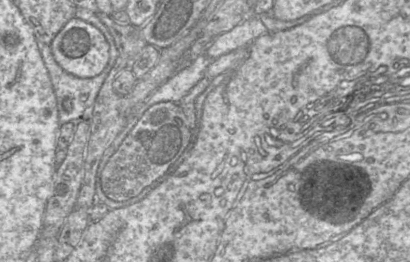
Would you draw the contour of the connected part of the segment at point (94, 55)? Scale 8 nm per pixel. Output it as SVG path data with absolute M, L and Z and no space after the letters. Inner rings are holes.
M77 17L69 20L50 44L55 61L79 78L99 75L109 62L109 44L95 26Z

